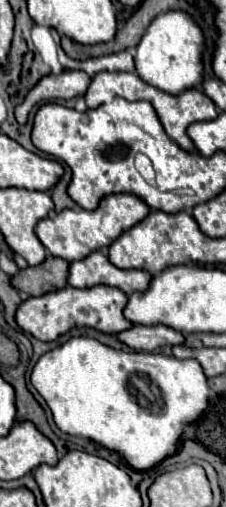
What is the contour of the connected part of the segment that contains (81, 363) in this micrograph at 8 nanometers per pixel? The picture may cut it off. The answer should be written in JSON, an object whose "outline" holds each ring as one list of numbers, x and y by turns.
{"outline":[[71,337,63,345,41,355,33,367,31,385,45,399,55,425,63,433,91,439,101,447,119,453,135,471,147,471,179,451,185,427,199,421,209,405,209,385,197,359,111,349,93,337]]}

